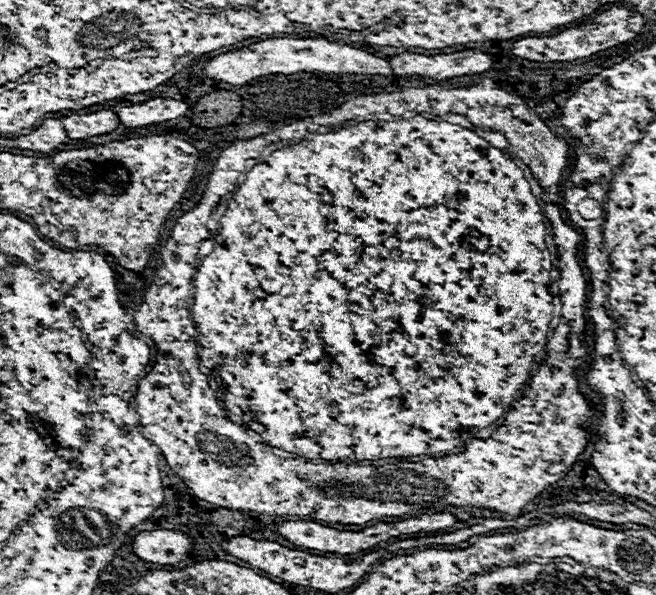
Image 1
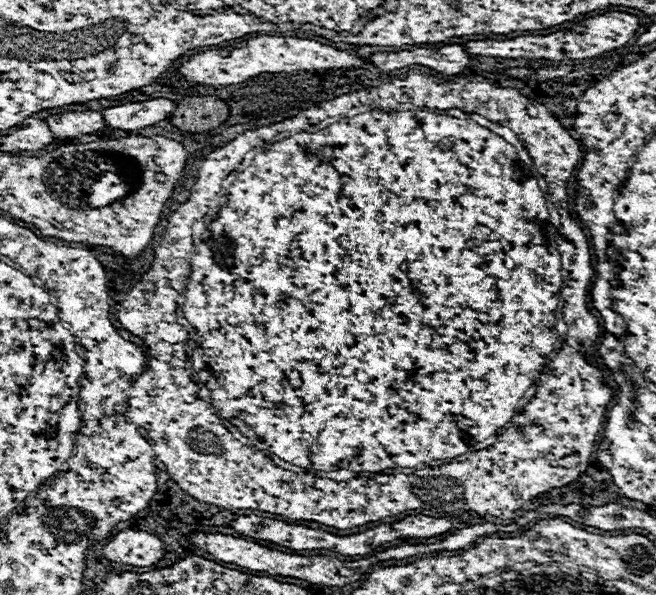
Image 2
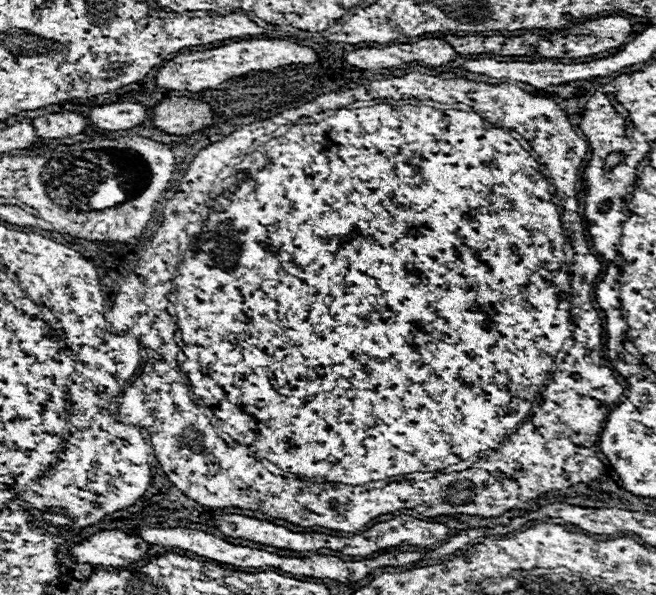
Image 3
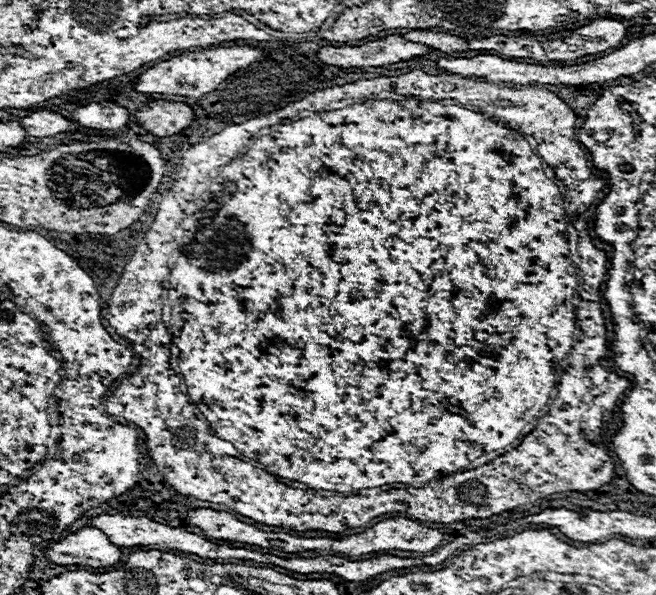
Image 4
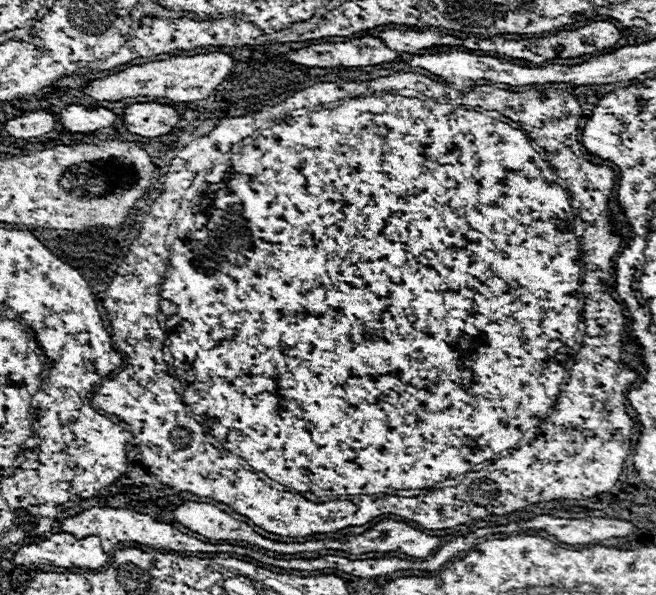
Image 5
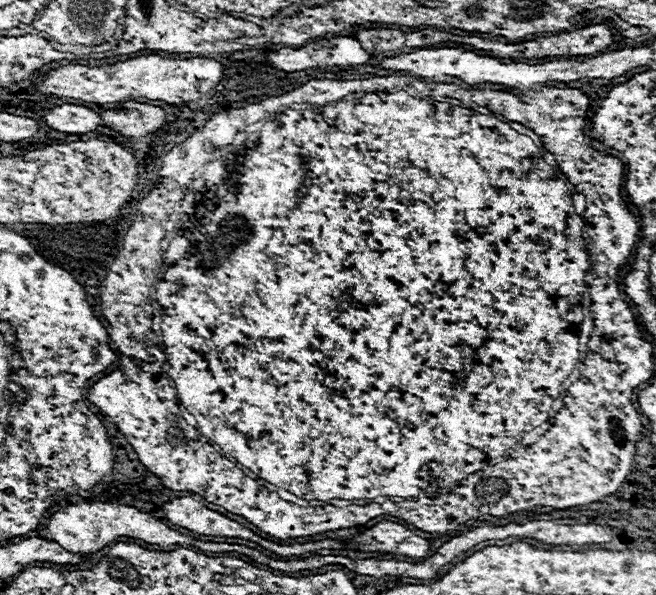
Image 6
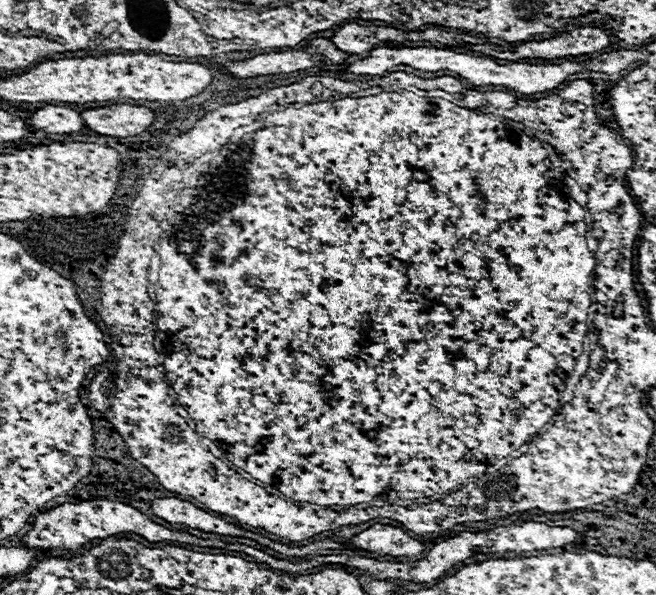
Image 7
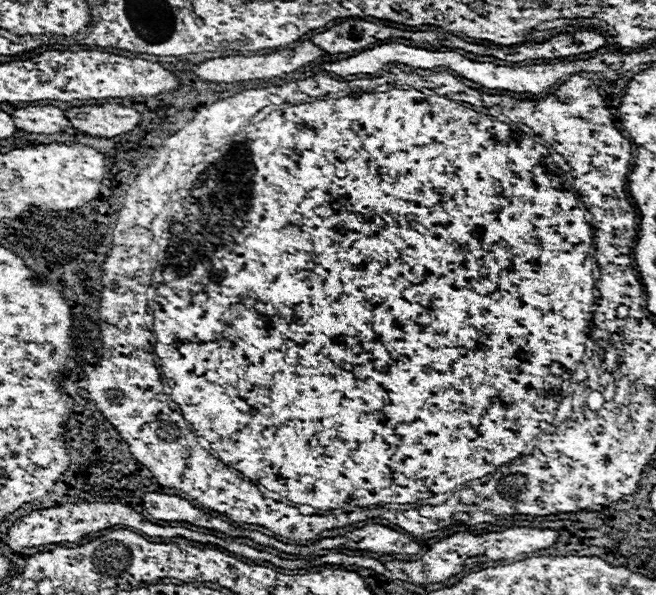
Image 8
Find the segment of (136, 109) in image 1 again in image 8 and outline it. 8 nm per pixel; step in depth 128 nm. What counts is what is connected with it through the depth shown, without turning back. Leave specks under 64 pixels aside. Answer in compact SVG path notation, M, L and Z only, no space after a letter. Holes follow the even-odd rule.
M26 106L10 114L22 132L30 134L56 134L70 128L64 112L56 106Z

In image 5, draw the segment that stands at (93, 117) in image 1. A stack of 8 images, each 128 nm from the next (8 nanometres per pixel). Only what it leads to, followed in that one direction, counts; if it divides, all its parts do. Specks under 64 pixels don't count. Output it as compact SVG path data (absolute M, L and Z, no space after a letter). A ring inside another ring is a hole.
M26 112L2 124L2 130L12 138L38 138L54 130L54 116L48 112Z

